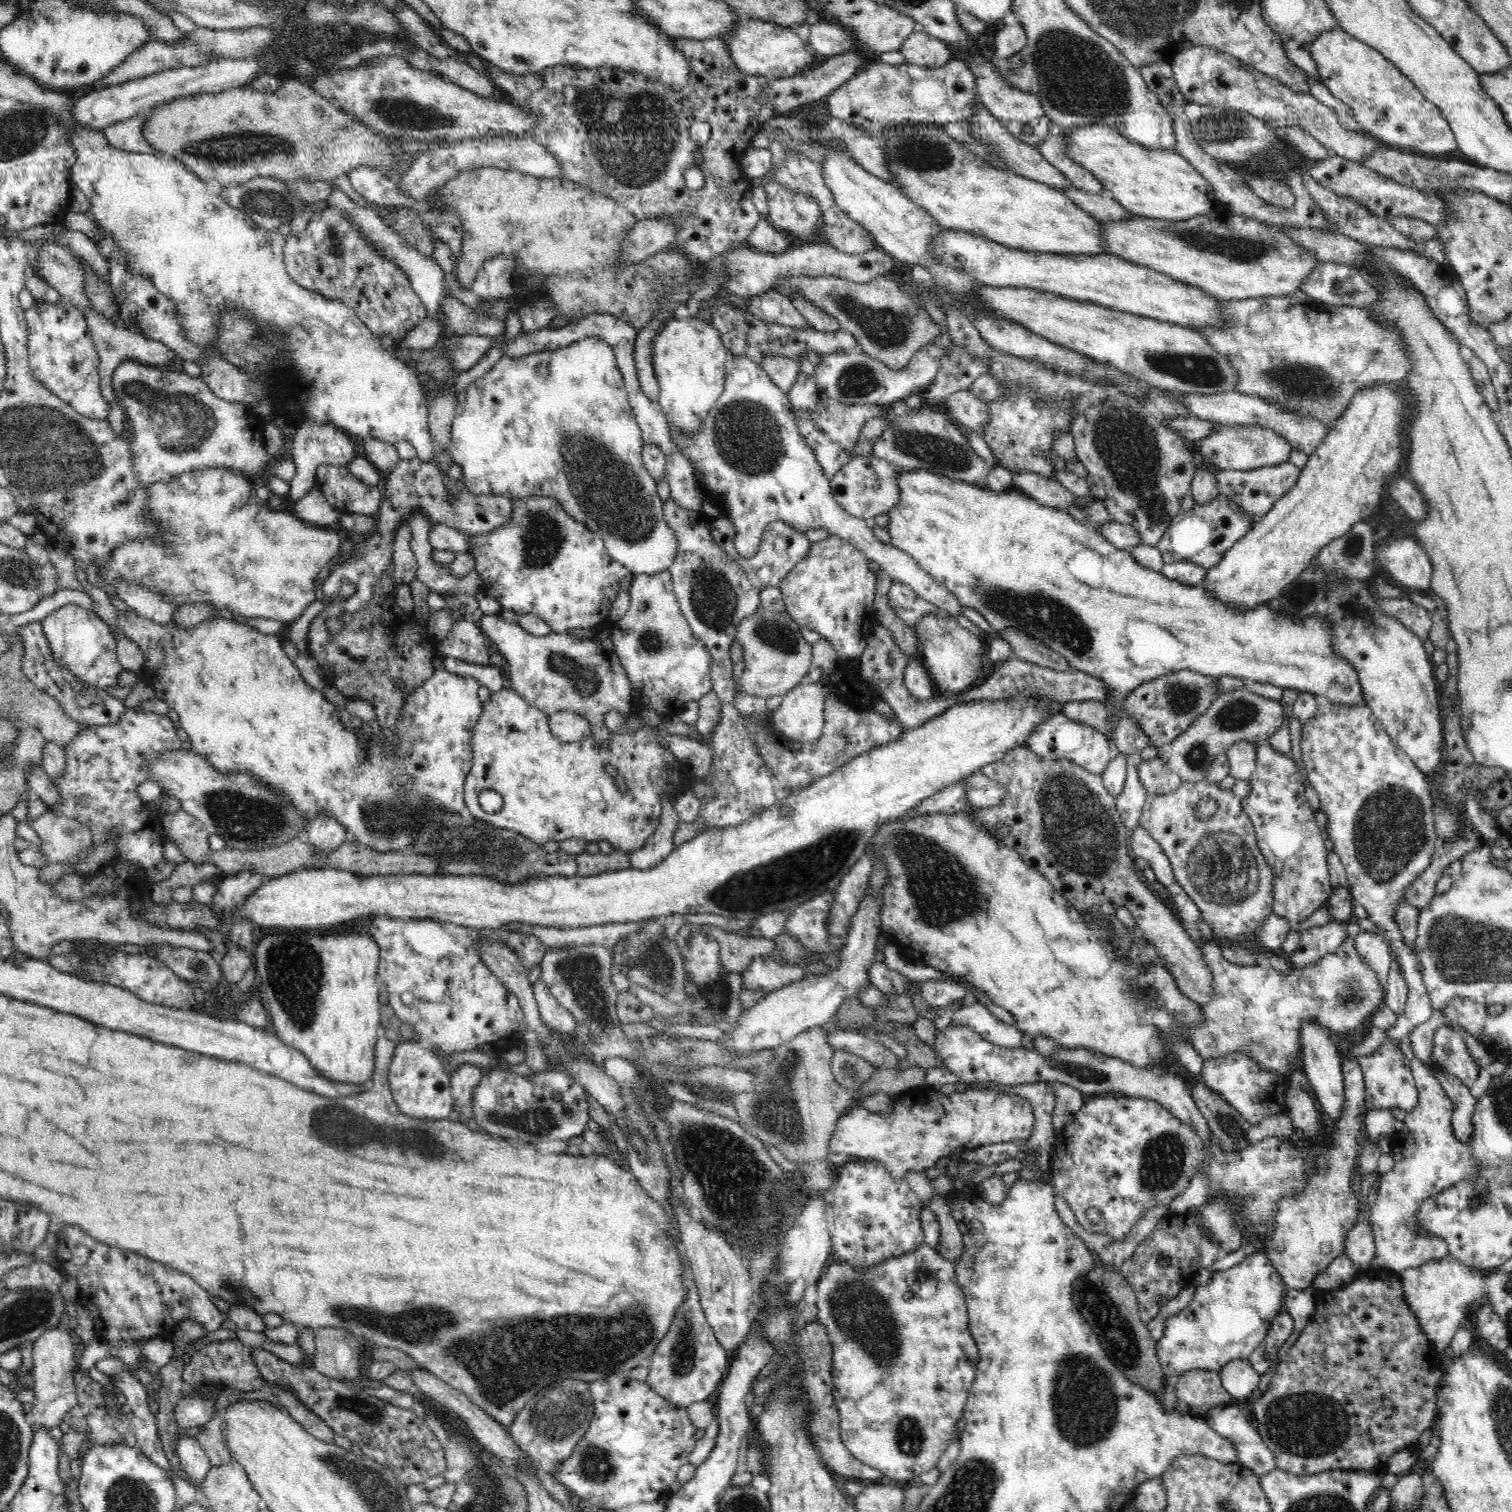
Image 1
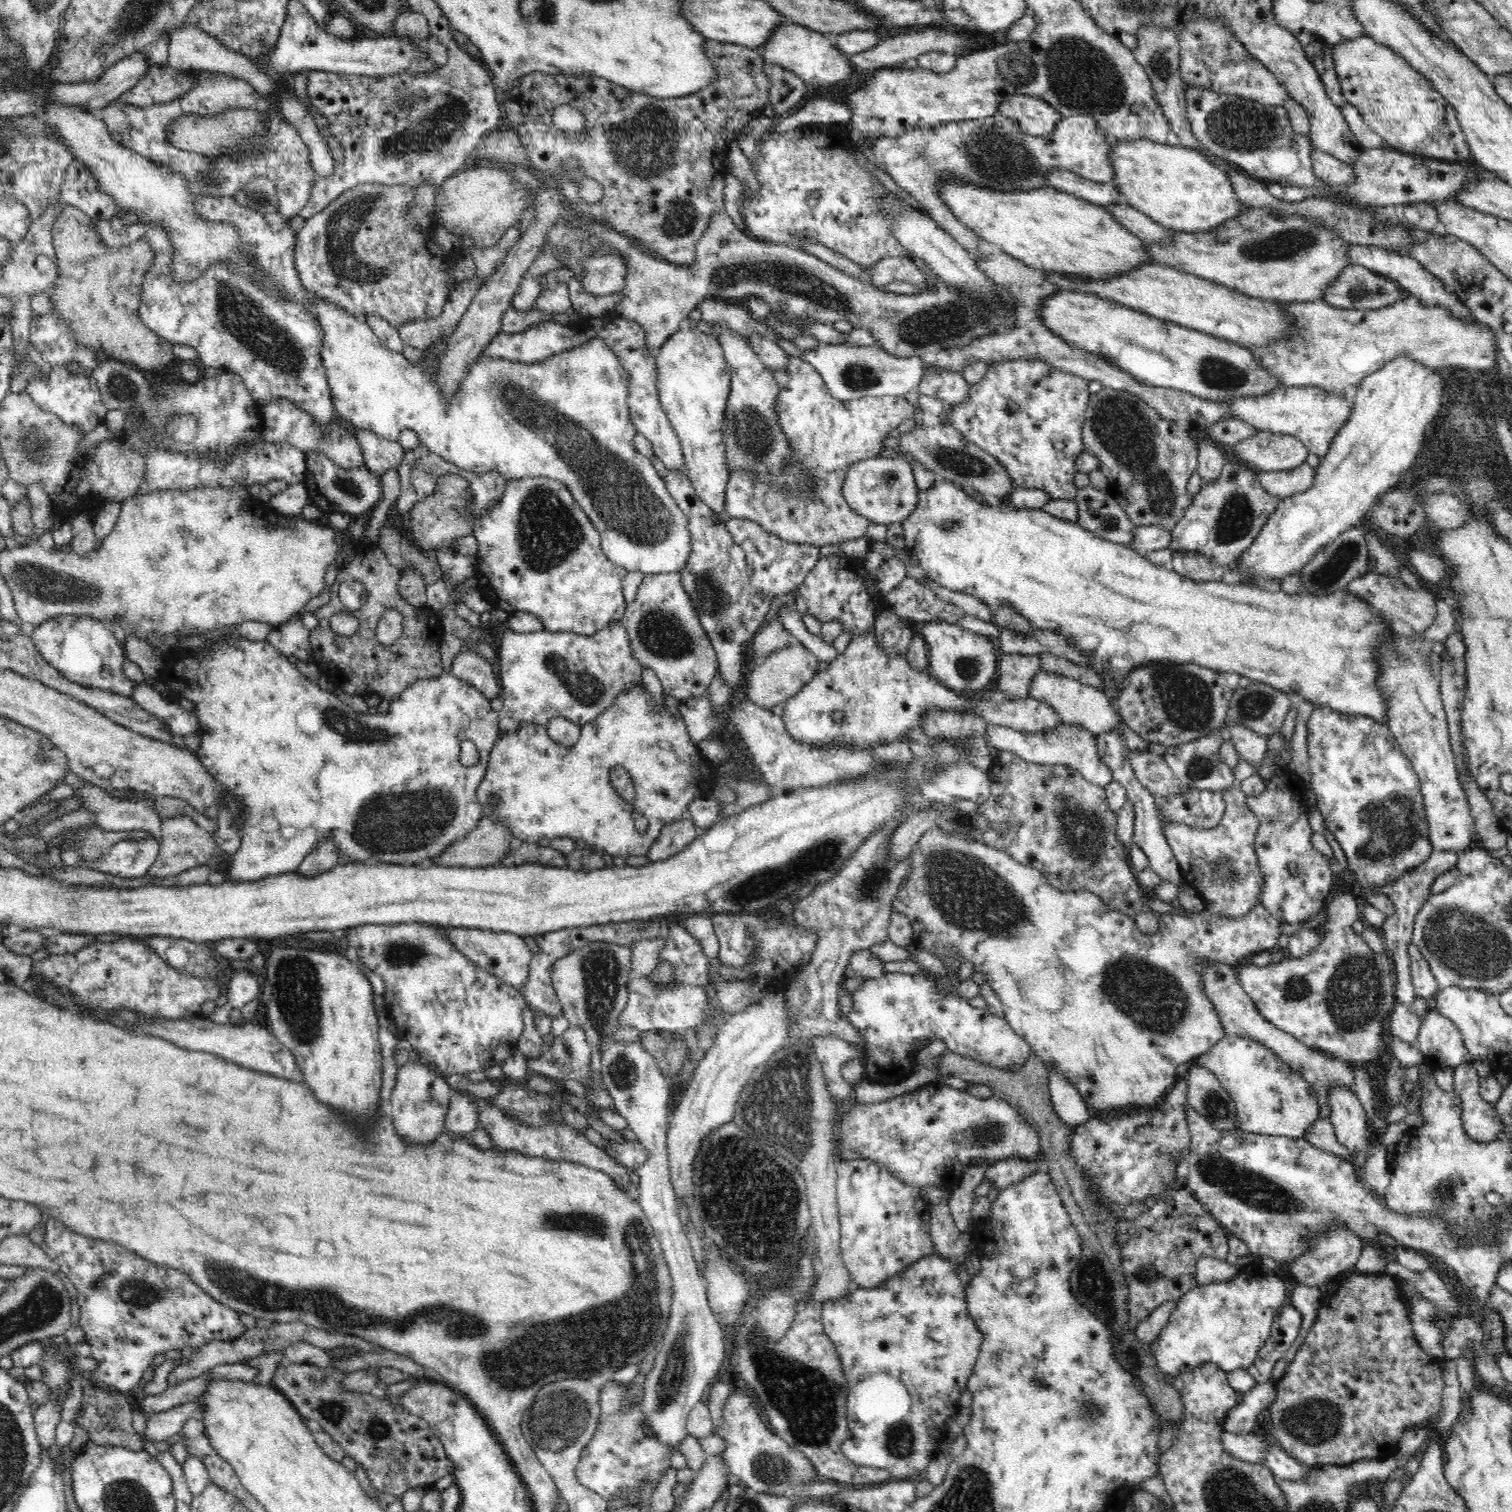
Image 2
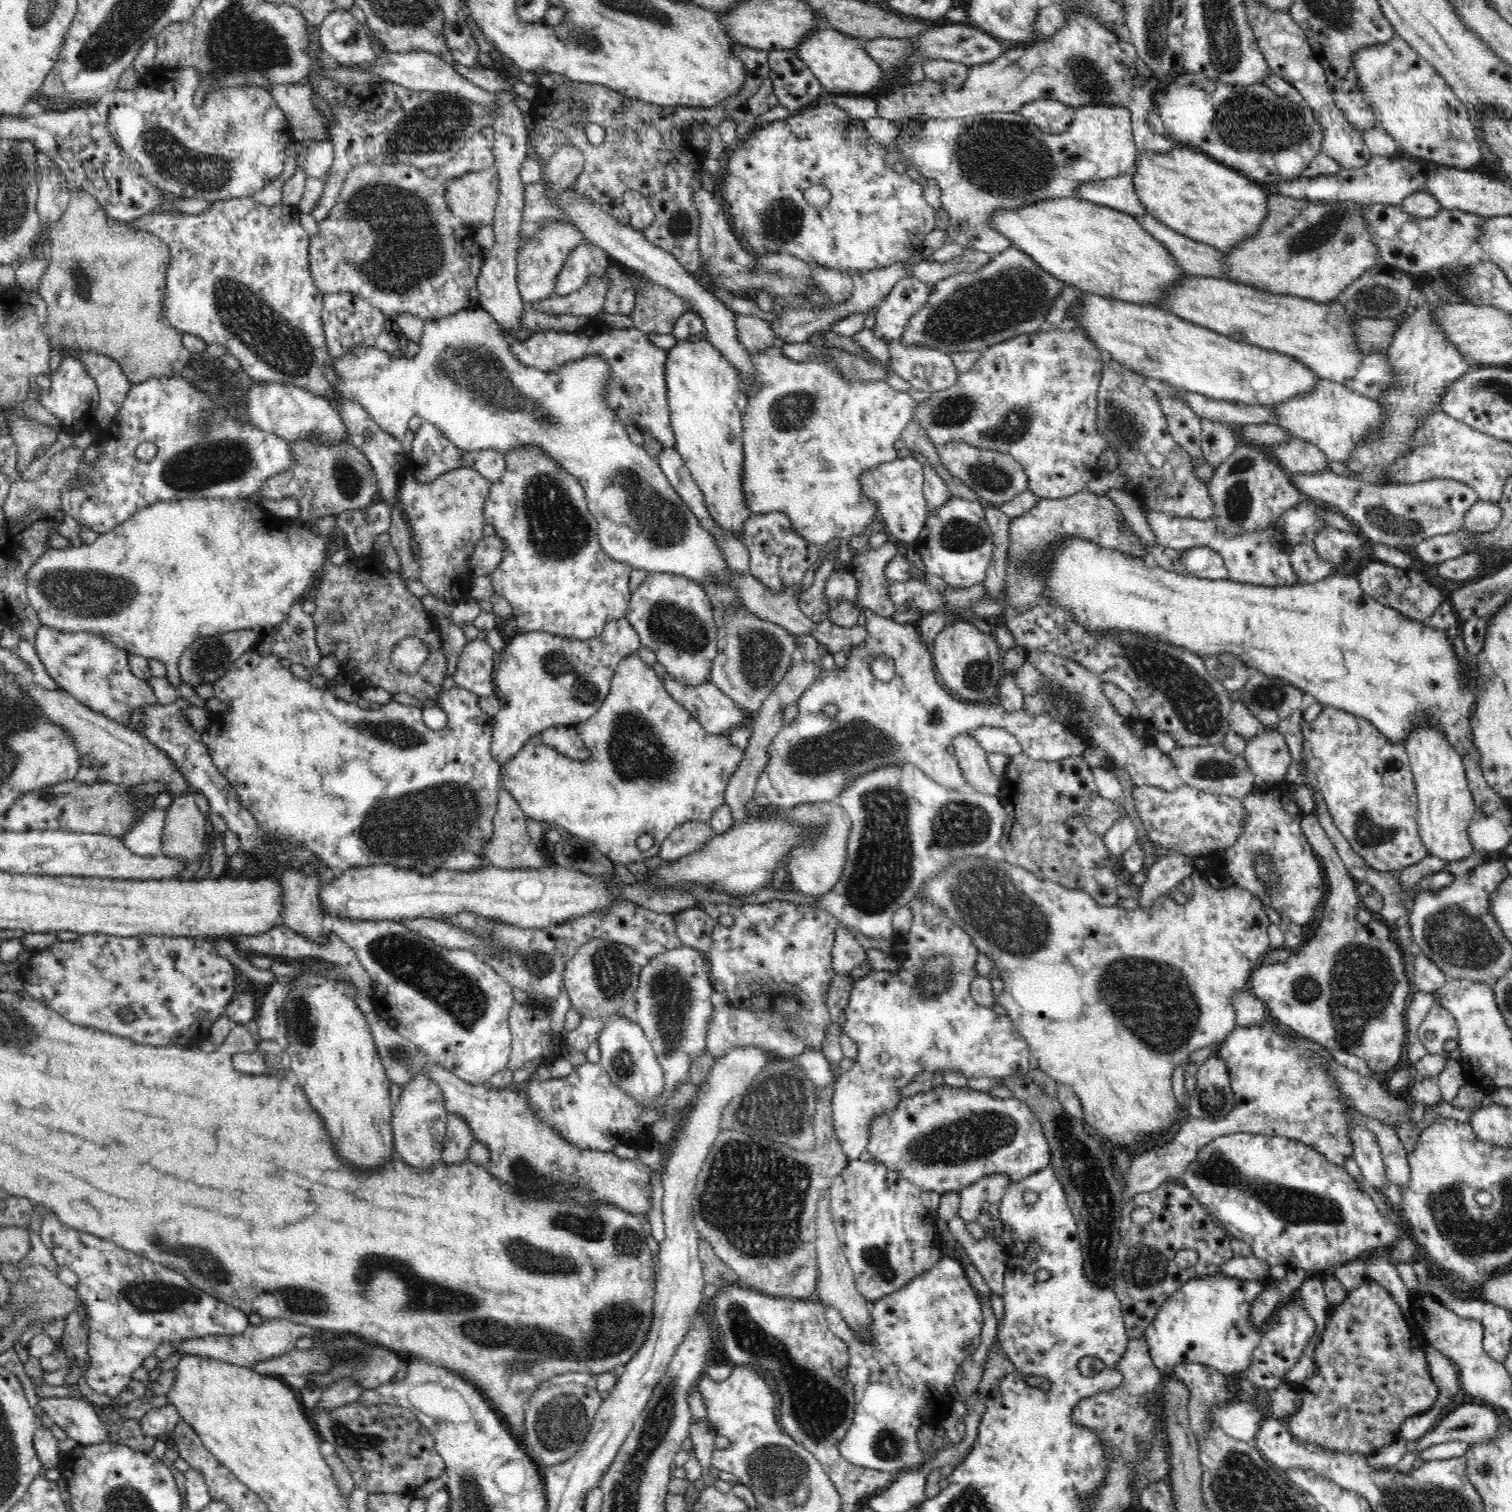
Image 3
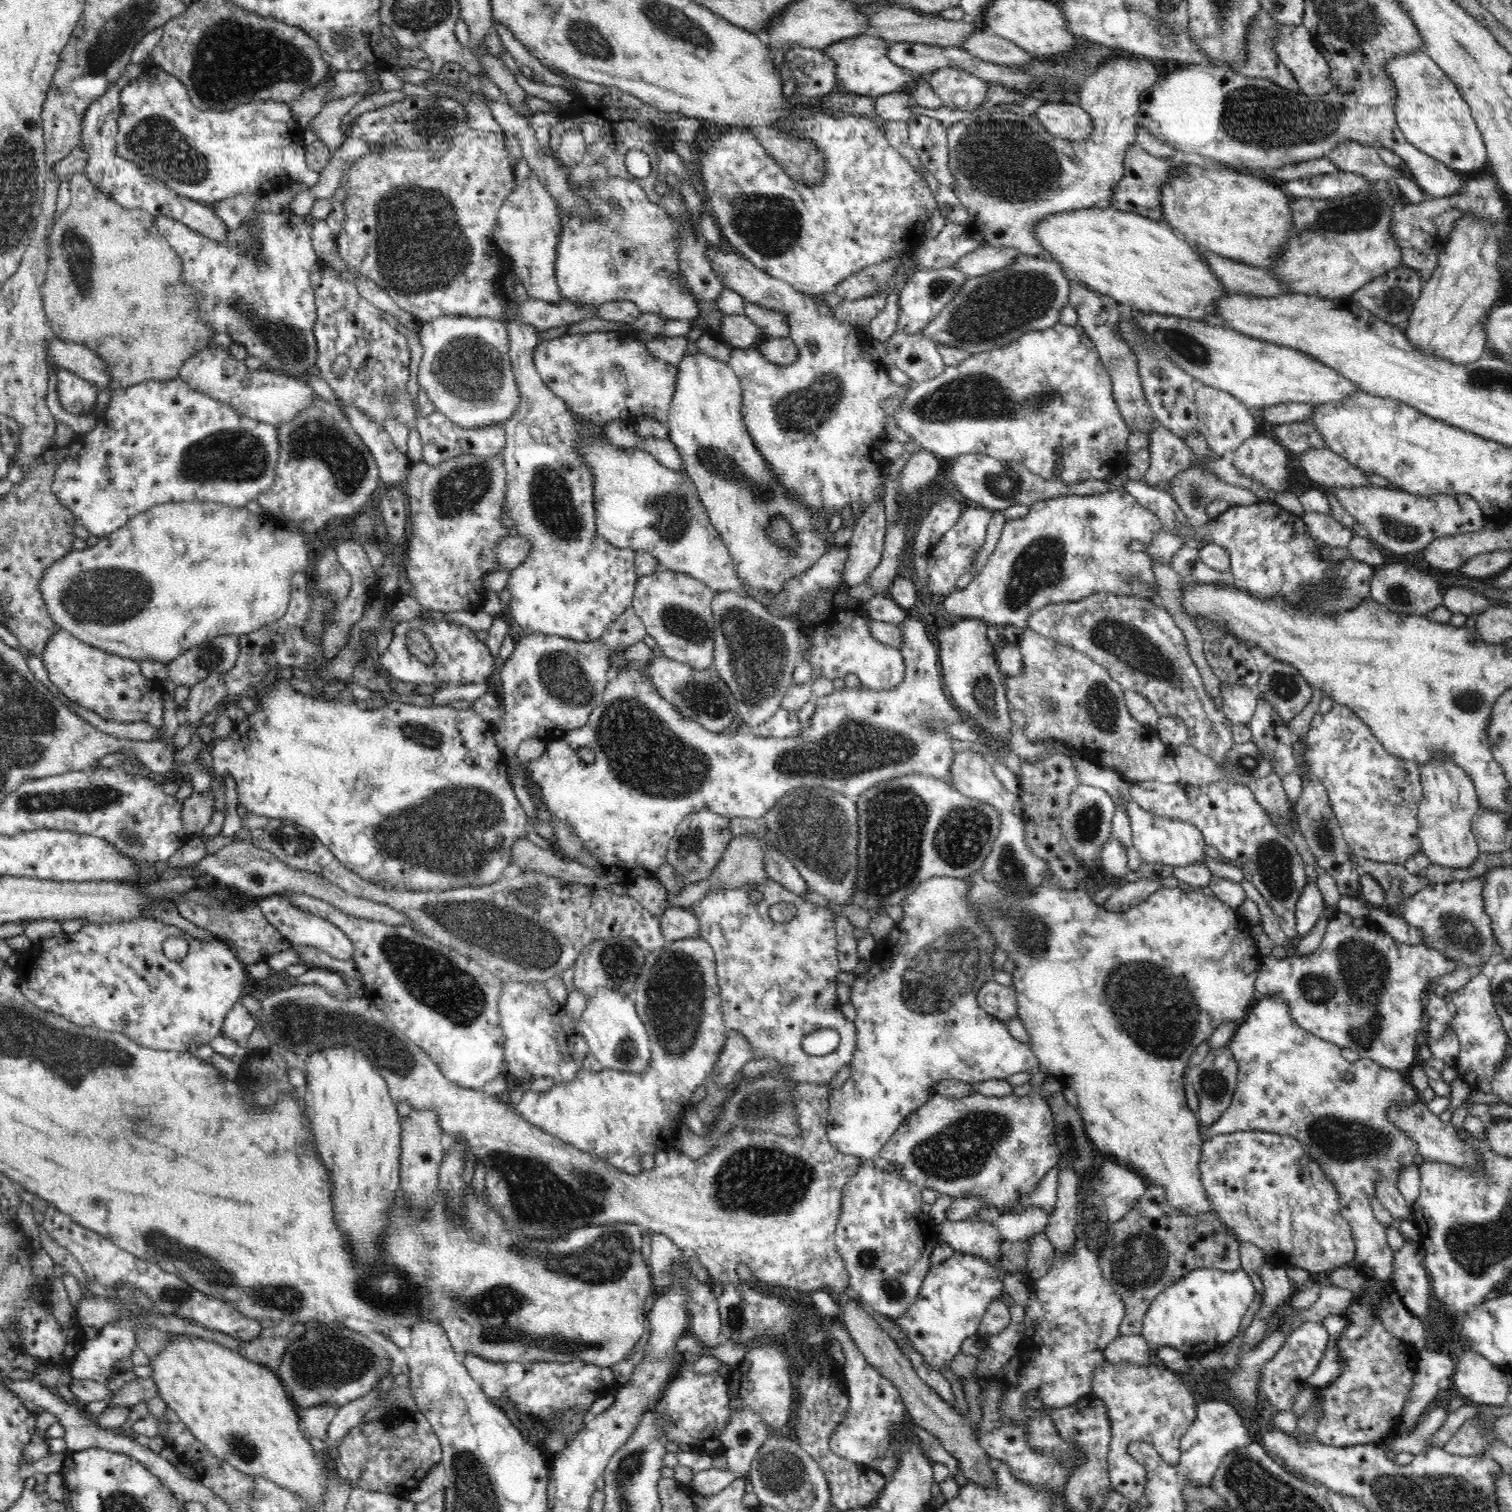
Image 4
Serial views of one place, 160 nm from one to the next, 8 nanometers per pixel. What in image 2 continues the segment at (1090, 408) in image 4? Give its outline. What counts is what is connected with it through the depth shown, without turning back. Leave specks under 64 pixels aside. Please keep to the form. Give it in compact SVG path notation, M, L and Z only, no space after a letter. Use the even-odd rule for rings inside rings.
M1014 358L1014 360L996 362L996 364L989 365L984 380L969 386L969 398L962 405L947 407L951 409L952 414L947 418L942 418L942 424L956 428L956 431L960 432L967 442L976 444L981 450L994 456L994 459L1000 462L1002 467L1008 471L1008 475L1012 477L1015 487L1024 487L1025 489L1038 488L1048 492L1053 499L1073 500L1078 490L1076 485L1074 485L1074 476L1078 472L1078 469L1076 469L1076 458L1081 452L1086 450L1084 441L1082 441L1082 428L1084 428L1086 410L1092 396L1090 391L1088 391L1088 383L1089 381L1085 378L1080 378L1070 372L1064 373L1056 370L1041 358Z

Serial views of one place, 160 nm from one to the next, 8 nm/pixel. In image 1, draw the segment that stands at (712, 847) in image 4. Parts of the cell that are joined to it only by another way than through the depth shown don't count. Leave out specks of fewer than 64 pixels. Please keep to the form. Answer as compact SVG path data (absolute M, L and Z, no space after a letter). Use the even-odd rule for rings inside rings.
M660 796L662 812L656 830L644 841L642 848L627 853L630 866L636 870L648 870L660 864L674 850L675 830L681 822L668 796Z

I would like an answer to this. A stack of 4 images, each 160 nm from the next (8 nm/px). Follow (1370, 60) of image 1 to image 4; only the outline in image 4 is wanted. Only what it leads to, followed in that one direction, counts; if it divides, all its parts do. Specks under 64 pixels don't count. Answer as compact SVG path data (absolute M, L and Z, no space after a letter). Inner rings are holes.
M1412 52L1392 58L1385 71L1396 91L1398 128L1410 144L1455 171L1480 171L1488 165L1485 142L1469 104L1448 75L1428 55Z

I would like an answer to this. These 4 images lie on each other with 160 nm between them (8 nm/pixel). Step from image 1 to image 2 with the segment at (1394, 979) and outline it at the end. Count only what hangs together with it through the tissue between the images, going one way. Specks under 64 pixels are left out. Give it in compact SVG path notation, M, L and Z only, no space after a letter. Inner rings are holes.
M1433 851L1420 866L1411 871L1404 872L1403 876L1395 882L1378 888L1378 893L1385 894L1392 899L1393 906L1396 906L1396 913L1387 919L1378 929L1383 936L1383 946L1391 956L1393 970L1396 975L1395 997L1398 1003L1410 1004L1415 999L1415 988L1412 982L1410 970L1410 956L1408 955L1408 944L1413 939L1413 930L1416 916L1424 907L1426 900L1432 895L1431 887L1438 876L1456 867L1458 851Z

